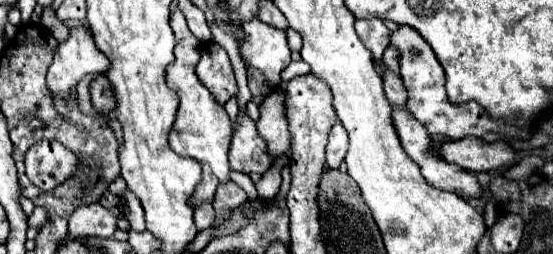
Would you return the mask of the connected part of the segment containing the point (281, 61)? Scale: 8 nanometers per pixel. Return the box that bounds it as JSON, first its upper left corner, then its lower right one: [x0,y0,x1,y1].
[241,19,291,103]

